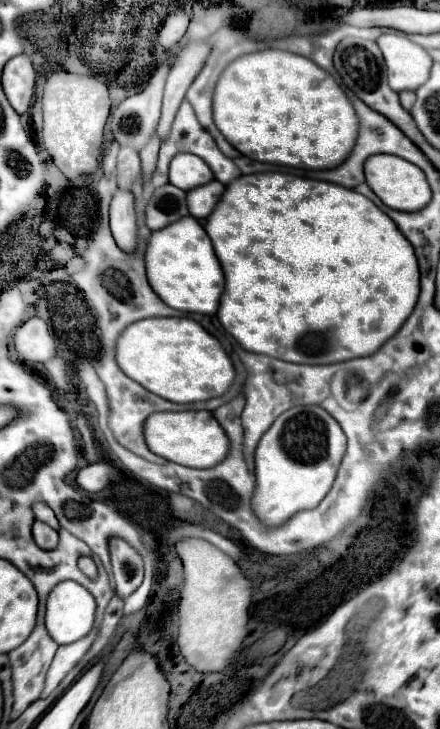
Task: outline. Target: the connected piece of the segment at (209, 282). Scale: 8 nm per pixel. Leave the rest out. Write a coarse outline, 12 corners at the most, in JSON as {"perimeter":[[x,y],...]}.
{"perimeter":[[193,216],[151,234],[151,288],[217,314],[223,270]]}

